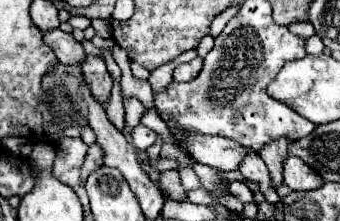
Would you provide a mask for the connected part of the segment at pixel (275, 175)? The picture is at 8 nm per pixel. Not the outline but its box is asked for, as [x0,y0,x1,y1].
[259,138,291,188]

